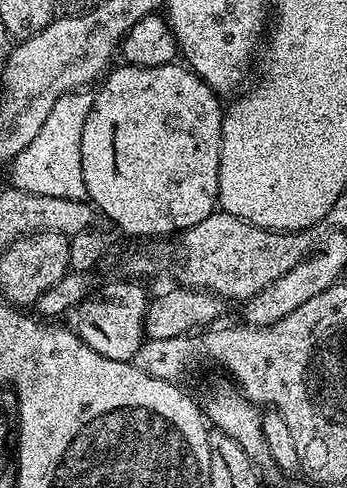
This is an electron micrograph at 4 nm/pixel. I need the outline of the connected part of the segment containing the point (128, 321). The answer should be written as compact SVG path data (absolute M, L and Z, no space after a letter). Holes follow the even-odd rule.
M130 279L119 280L116 284L96 287L90 296L79 304L74 313L74 331L97 354L114 360L134 361L137 350L143 345L143 323L147 313L149 293L142 288L142 283L132 282ZM135 283L135 284L130 284Z

